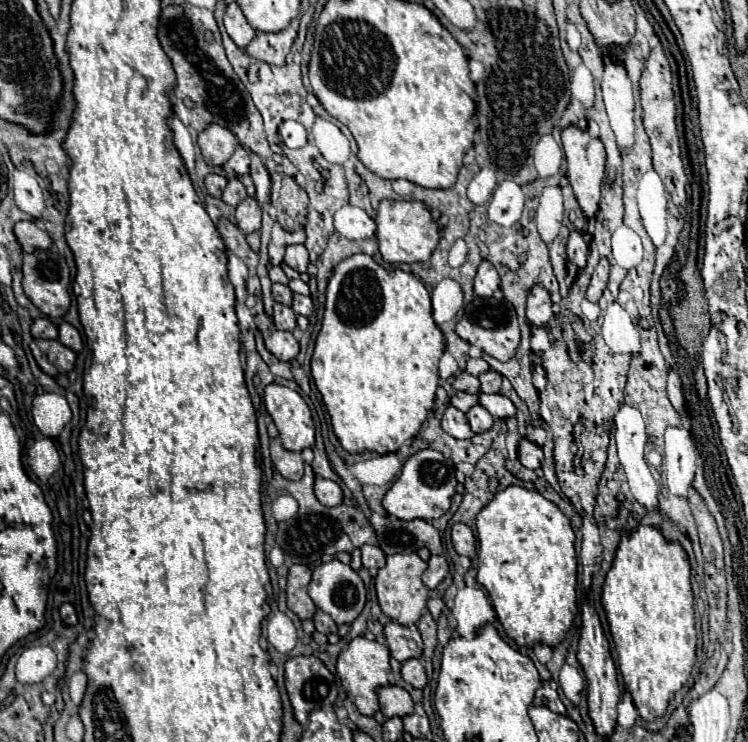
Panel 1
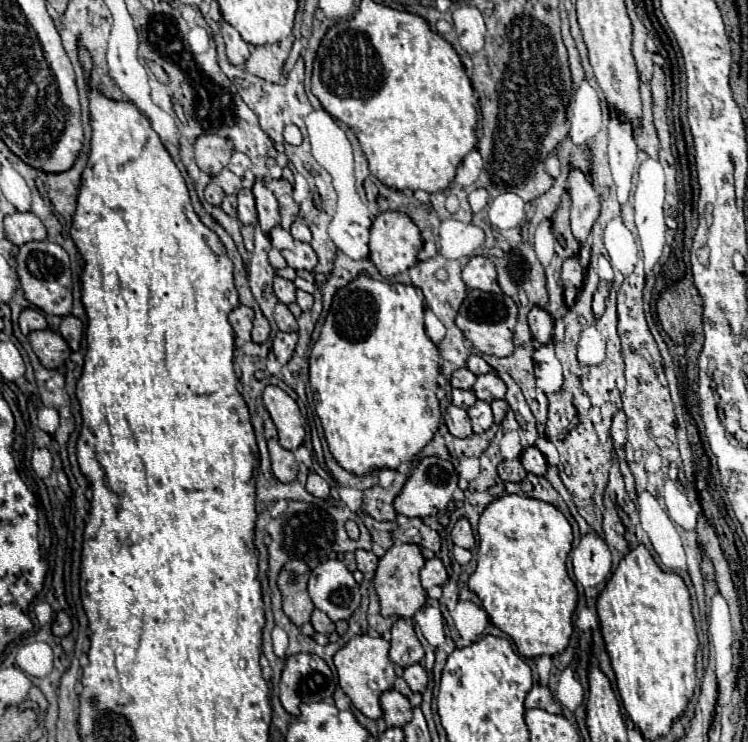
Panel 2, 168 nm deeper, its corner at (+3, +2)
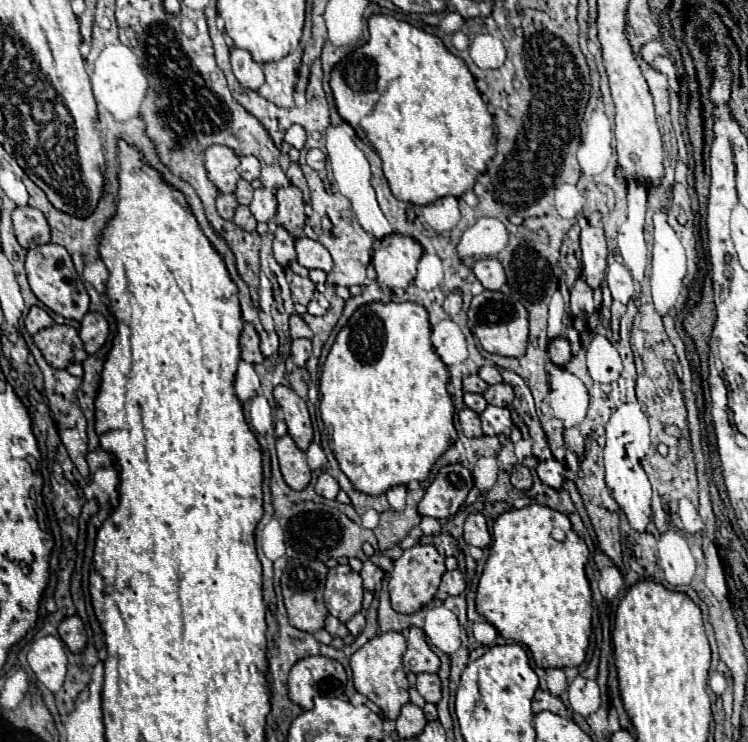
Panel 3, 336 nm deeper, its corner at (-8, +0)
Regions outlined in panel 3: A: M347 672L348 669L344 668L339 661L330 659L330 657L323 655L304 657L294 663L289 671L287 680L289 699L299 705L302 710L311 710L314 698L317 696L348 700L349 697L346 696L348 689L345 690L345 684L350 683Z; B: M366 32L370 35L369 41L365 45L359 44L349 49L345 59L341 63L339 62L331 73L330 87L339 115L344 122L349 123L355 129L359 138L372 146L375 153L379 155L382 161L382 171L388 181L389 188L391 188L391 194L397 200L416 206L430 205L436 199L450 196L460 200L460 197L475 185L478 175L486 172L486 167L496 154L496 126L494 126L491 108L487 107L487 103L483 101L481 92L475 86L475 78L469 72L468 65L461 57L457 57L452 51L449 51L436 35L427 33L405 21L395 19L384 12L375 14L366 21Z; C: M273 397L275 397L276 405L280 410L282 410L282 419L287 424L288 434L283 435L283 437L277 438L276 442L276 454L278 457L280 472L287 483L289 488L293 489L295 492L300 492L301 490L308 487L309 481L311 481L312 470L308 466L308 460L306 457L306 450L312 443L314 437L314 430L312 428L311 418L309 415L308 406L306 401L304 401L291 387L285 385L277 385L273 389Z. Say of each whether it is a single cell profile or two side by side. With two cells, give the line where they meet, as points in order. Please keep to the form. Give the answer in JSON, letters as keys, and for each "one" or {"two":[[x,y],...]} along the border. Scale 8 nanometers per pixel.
{"A":"one","B":"one","C":{"two":[[288,434],[296,444],[305,452]]}}

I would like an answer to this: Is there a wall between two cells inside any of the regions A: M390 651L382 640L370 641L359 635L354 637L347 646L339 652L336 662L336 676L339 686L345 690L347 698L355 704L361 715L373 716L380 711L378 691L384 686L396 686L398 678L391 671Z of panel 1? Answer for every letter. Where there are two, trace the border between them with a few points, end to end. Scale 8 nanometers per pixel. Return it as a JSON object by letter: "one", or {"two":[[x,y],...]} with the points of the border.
{"A":"one"}

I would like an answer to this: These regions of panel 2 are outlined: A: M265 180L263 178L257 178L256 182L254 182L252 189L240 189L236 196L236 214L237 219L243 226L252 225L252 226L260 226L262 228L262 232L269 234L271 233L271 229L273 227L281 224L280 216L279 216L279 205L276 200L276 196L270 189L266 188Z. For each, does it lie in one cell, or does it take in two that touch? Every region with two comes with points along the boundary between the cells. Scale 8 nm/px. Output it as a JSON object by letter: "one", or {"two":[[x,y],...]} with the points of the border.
{"A":{"two":[[251,189],[255,207],[258,224]]}}

